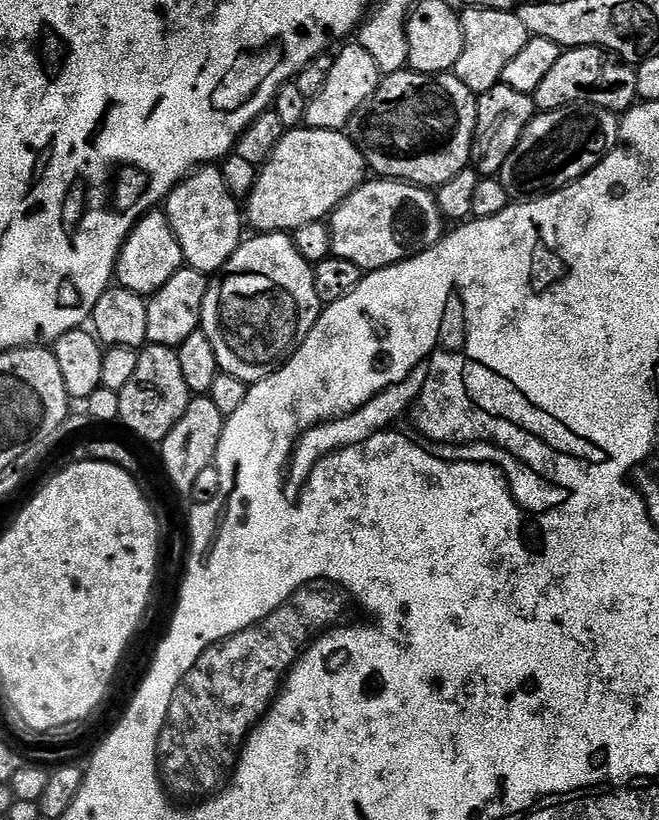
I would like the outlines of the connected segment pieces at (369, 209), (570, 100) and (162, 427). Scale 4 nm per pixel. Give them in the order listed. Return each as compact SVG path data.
M372 178L355 188L336 207L330 217L330 231L332 255L346 258L369 273L411 260L427 248L433 248L445 235L446 221L429 189L405 184L402 180Z
M570 48L561 51L558 62L538 86L534 99L540 112L593 104L595 108L623 114L637 103L637 90L636 68L616 53L605 52L603 48Z
M148 344L139 349L138 367L130 382L122 386L120 393L120 419L134 435L148 444L159 445L174 430L174 426L186 414L186 406L192 401L193 393L186 386L182 375L182 362L175 348Z

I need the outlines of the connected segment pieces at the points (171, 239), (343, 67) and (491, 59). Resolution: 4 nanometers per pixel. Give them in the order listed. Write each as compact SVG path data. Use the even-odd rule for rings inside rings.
M153 210L134 226L134 230L126 238L120 256L116 260L115 283L121 288L130 290L134 294L151 298L178 270L185 267L182 246L174 234L168 221L167 211Z
M348 42L341 48L344 49L332 56L330 78L326 78L326 86L322 86L317 97L308 101L304 124L314 130L339 132L347 129L354 114L369 100L374 90L378 90L382 79L378 62L370 58L370 50L363 48L359 42Z
M465 7L460 12L460 21L464 45L462 46L462 58L458 58L454 75L473 94L479 94L500 83L502 70L506 70L507 64L522 51L522 46L526 46L530 34L526 26L522 26L522 20L515 11L503 12L489 8Z

